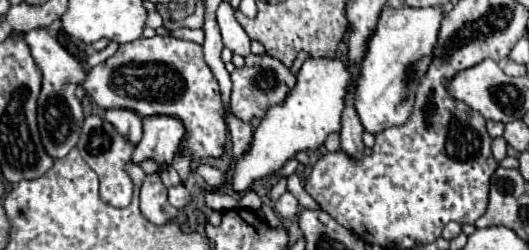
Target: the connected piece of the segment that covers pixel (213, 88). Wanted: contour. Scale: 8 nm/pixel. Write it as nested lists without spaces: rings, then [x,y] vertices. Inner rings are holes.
[[[154,36],[118,46],[114,56],[88,72],[82,86],[104,110],[124,108],[136,112],[140,118],[154,114],[178,118],[186,130],[178,152],[188,154],[196,162],[202,158],[220,158],[226,152],[228,126],[224,122],[218,82],[204,62],[202,46],[196,42]]]

